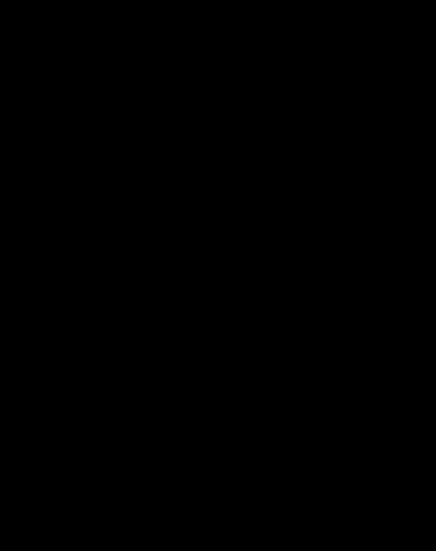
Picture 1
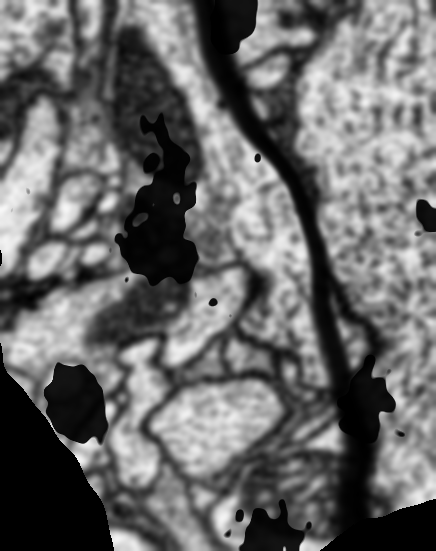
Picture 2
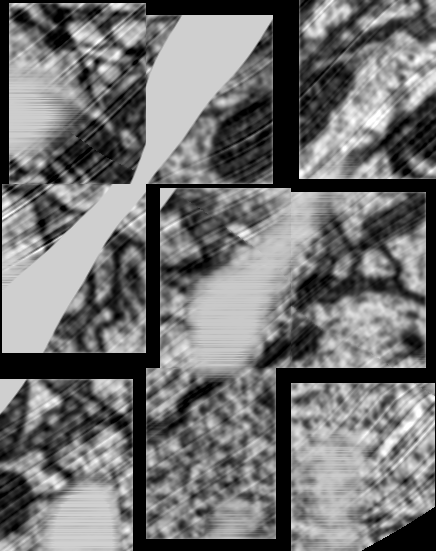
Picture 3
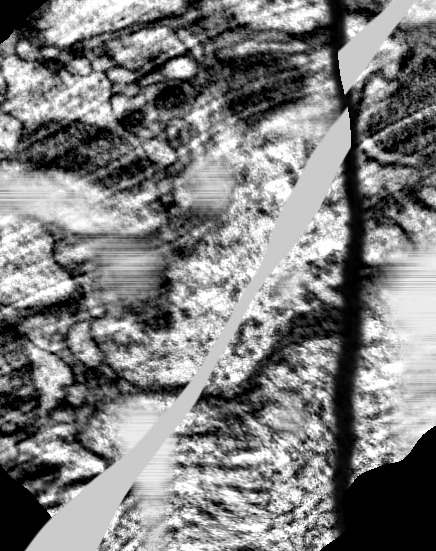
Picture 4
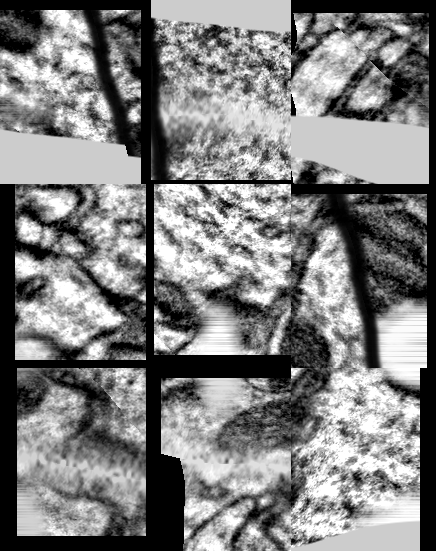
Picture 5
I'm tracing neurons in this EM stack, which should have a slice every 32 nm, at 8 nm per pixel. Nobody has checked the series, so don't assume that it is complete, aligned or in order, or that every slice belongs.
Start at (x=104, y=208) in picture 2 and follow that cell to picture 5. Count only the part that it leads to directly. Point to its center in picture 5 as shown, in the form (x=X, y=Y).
(x=399, y=47)

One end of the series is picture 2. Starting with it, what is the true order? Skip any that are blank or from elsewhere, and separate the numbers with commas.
2, 3, 5, 4

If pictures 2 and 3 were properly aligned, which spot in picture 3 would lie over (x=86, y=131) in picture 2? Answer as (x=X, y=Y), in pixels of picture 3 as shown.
(x=250, y=75)

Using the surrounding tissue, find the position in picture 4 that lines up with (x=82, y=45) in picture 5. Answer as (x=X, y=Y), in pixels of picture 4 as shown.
(x=286, y=170)

